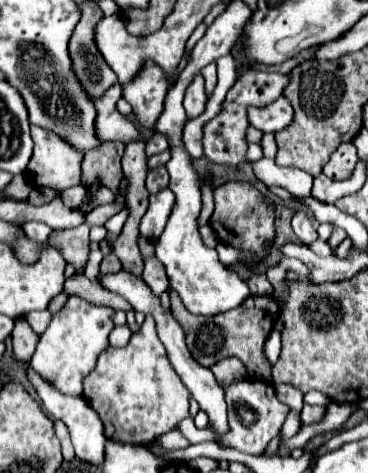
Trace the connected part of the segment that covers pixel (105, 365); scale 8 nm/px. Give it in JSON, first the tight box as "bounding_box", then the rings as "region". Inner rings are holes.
{"bounding_box":[83,318,189,446],"region":[[[149,318],[125,348],[107,348],[99,354],[95,368],[83,380],[83,398],[99,414],[105,436],[123,444],[147,446],[189,418],[189,390],[177,378]]]}

